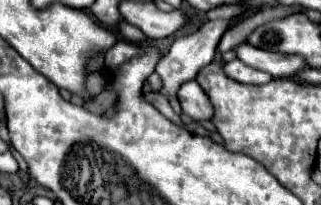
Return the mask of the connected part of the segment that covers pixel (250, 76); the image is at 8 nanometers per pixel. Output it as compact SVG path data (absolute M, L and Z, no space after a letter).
M231 60L223 66L223 72L237 80L237 82L245 82L245 84L265 84L271 80L271 76L267 72L261 72L261 70L255 70L247 64L243 64L241 60Z

